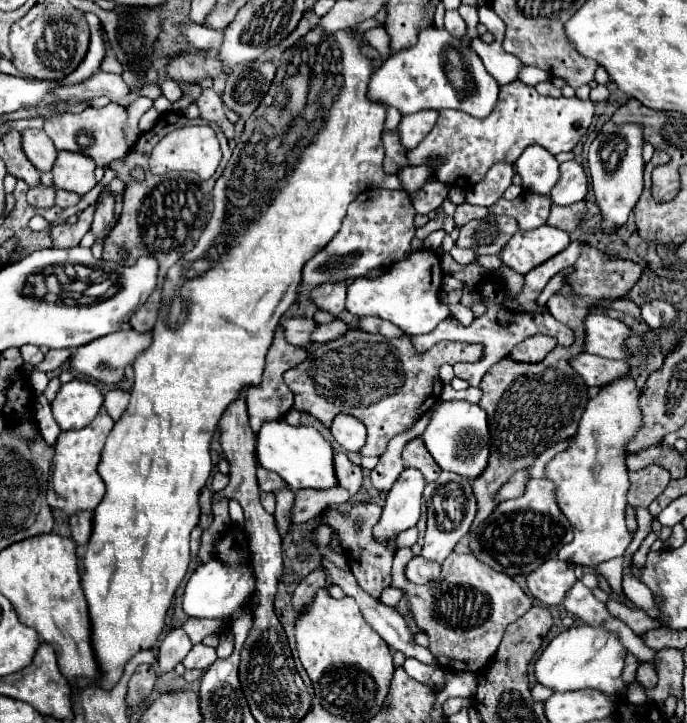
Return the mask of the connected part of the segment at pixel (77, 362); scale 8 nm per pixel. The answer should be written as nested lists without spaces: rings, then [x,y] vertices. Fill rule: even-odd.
[[[134,329],[116,331],[116,333],[110,333],[106,337],[100,337],[100,339],[92,341],[90,345],[78,347],[74,357],[72,357],[72,369],[76,369],[78,373],[94,379],[96,383],[114,385],[124,377],[124,367],[132,365],[134,359],[142,353],[142,349],[146,349],[146,345],[150,345],[150,333],[140,335]]]

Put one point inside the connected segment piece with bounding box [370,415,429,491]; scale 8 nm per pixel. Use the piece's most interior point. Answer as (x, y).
(390, 465)

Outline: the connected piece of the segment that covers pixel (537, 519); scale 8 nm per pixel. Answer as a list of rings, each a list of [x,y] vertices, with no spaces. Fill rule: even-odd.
[[[532,479],[522,497],[502,501],[494,509],[494,513],[468,537],[470,537],[470,549],[478,555],[482,563],[490,565],[494,571],[514,577],[530,573],[544,561],[556,557],[558,549],[562,549],[562,545],[572,541],[572,525],[558,509],[554,483],[548,479]],[[496,541],[498,541],[498,553],[496,553]]]

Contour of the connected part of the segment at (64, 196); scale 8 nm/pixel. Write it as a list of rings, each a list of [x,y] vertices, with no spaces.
[[[56,191],[56,205],[66,209],[66,207],[72,207],[80,201],[80,195],[74,195],[70,191]]]

